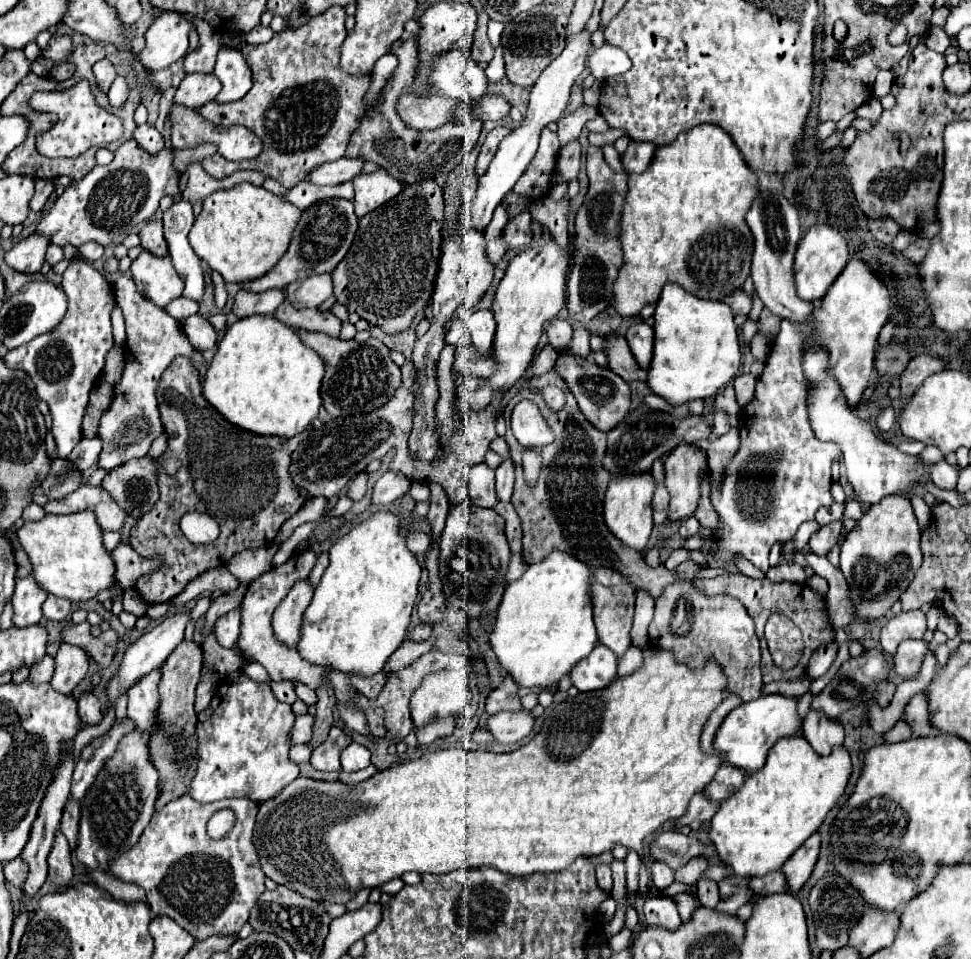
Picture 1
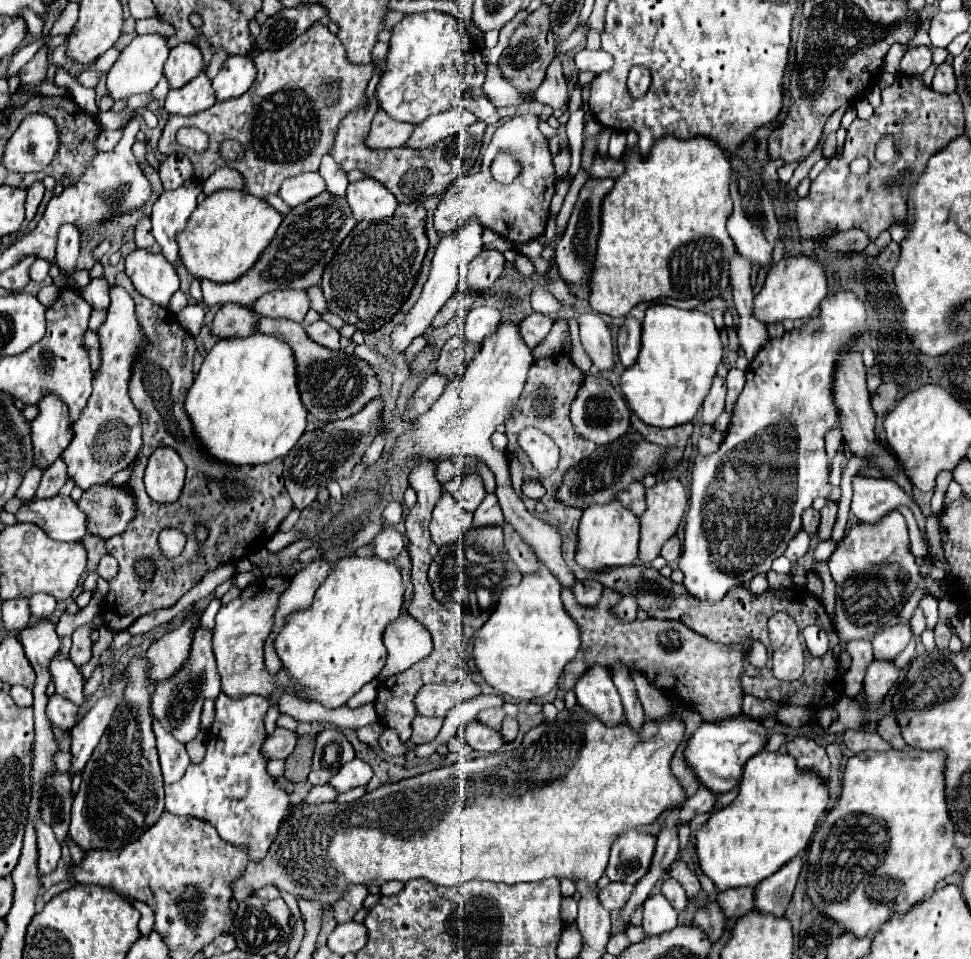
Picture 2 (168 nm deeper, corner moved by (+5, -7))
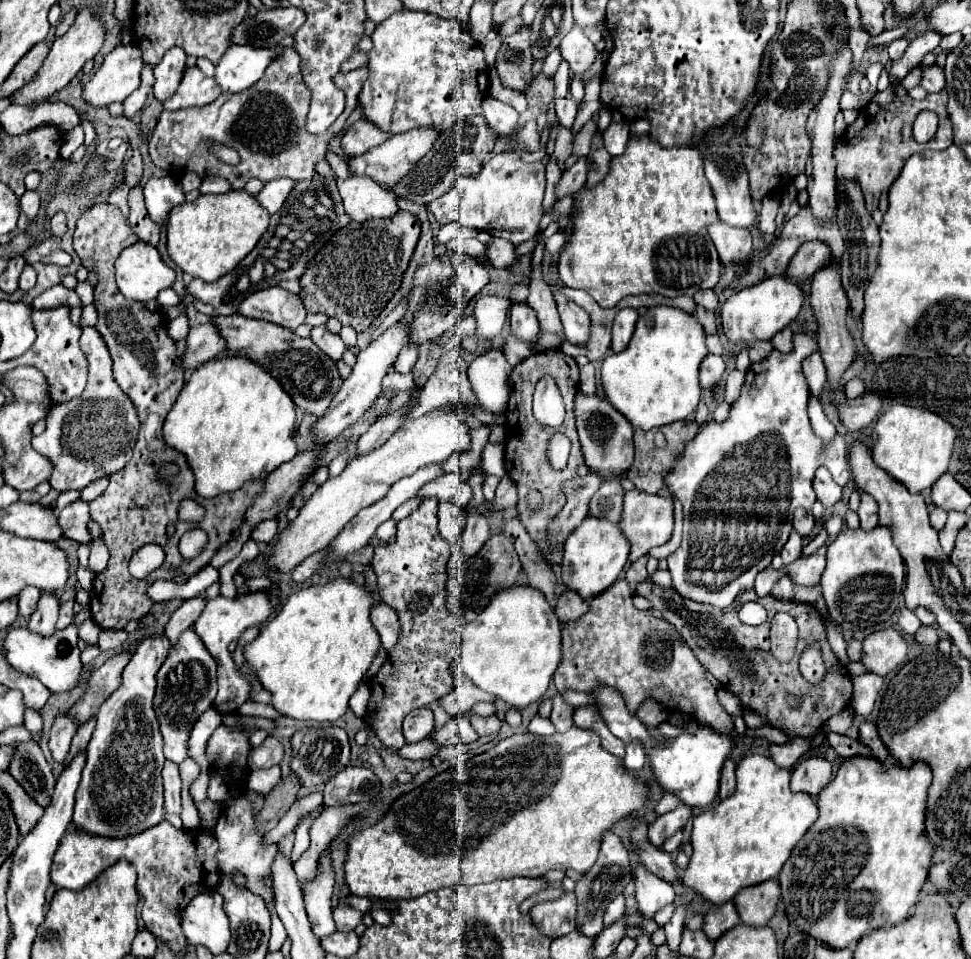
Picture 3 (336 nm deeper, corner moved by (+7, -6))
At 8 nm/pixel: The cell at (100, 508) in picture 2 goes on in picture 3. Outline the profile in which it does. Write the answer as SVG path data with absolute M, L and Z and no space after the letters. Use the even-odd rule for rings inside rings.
M77 500L61 510L59 514L59 526L63 532L63 538L75 540L75 542L91 542L91 534L87 530L89 522L89 504L83 500Z

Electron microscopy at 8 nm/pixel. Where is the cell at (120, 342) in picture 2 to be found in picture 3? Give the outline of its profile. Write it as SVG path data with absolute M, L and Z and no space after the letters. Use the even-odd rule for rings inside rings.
M83 328L81 348L89 362L89 380L83 396L55 404L51 412L47 412L45 432L33 436L33 448L53 464L49 482L57 492L83 490L89 482L121 470L131 458L139 434L137 410L113 380L111 356L95 328ZM69 414L73 414L73 420L69 420Z

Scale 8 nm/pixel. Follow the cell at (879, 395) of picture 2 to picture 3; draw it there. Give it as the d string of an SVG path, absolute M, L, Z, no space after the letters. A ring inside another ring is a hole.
M865 394L855 400L847 400L835 408L841 426L847 430L861 430L863 426L871 424L881 408L881 398L877 394Z

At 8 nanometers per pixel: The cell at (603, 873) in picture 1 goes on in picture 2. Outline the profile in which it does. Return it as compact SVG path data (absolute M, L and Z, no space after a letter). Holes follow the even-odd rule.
M609 883L605 889L599 891L599 903L607 909L607 911L615 911L615 909L623 909L629 895L631 895L633 887L625 885L625 883Z

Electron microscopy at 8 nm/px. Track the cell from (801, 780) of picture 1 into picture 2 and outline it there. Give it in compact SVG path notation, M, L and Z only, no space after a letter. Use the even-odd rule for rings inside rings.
M761 751L751 757L743 771L743 781L737 797L725 809L717 811L697 831L697 855L703 873L715 883L717 889L731 889L743 885L759 885L763 879L781 869L797 853L801 853L821 817L829 805L829 787L815 771L803 771L789 753Z

